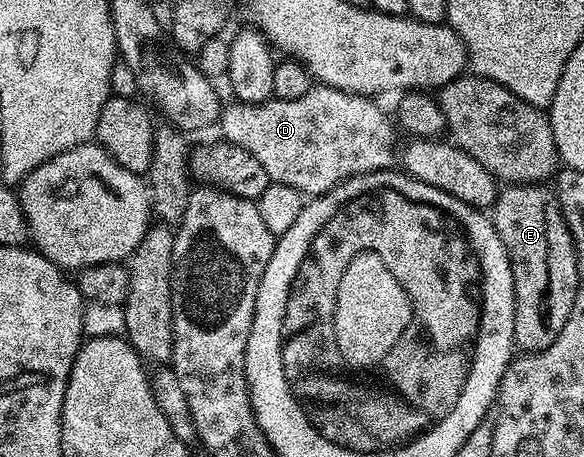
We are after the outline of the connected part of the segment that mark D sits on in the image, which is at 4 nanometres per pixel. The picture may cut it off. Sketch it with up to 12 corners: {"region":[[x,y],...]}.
{"region":[[368,96],[227,103],[225,143],[313,198],[395,167]]}

